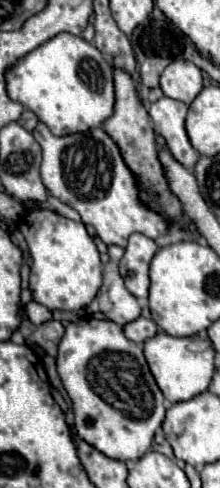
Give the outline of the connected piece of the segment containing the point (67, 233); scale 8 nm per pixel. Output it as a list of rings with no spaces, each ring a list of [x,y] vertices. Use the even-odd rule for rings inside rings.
[[[40,209],[24,213],[18,223],[18,229],[22,231],[32,255],[30,267],[32,299],[50,309],[62,311],[76,311],[88,307],[88,303],[92,303],[100,289],[104,267],[100,263],[98,247],[94,239],[88,235],[86,227],[54,211]]]

